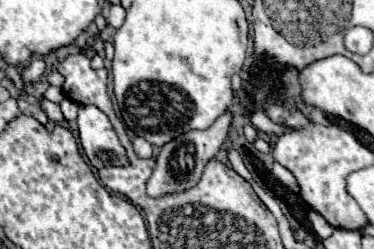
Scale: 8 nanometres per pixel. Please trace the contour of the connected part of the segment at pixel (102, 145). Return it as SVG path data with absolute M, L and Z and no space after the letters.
M80 106L76 122L80 132L80 144L94 168L126 166L126 152L118 142L118 136L108 116L100 108Z

